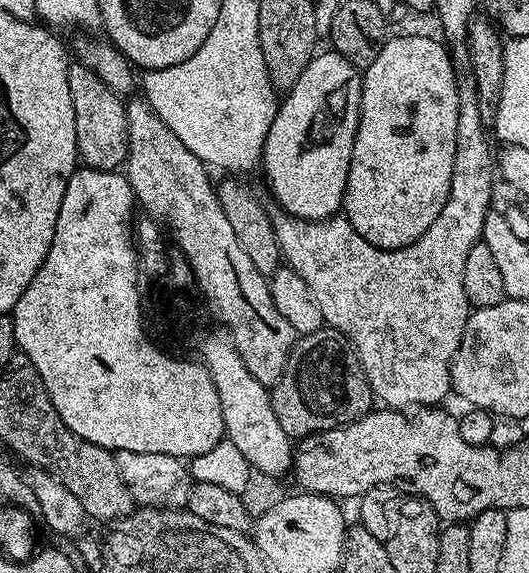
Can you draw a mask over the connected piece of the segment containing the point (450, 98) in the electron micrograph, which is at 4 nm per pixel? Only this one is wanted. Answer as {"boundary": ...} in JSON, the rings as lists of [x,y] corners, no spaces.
{"boundary":[[[394,36],[362,72],[362,101],[348,170],[344,216],[372,246],[403,248],[416,242],[436,222],[452,186],[452,162],[456,158],[458,78],[447,45],[430,36]]]}

